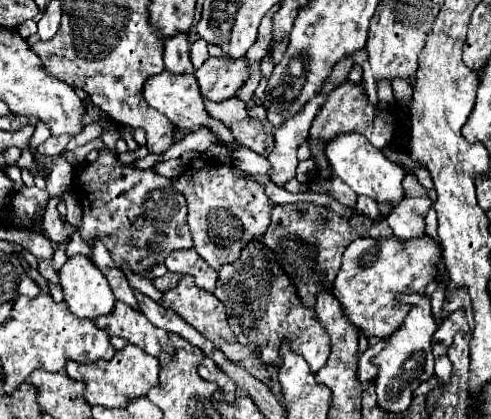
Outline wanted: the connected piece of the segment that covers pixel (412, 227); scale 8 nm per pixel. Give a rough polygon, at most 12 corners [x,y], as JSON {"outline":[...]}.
{"outline":[[428,195],[404,199],[386,217],[394,235],[424,235],[424,219],[432,207]]}

